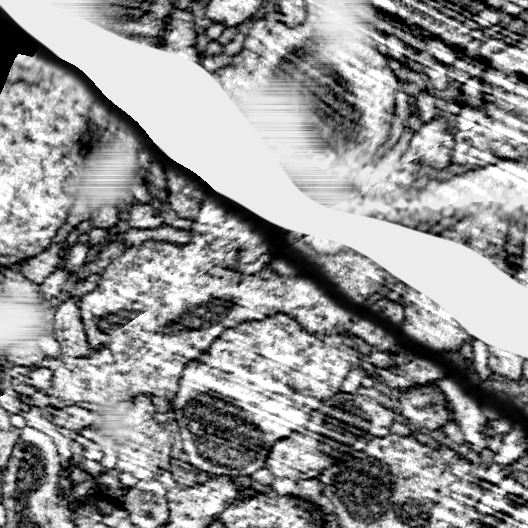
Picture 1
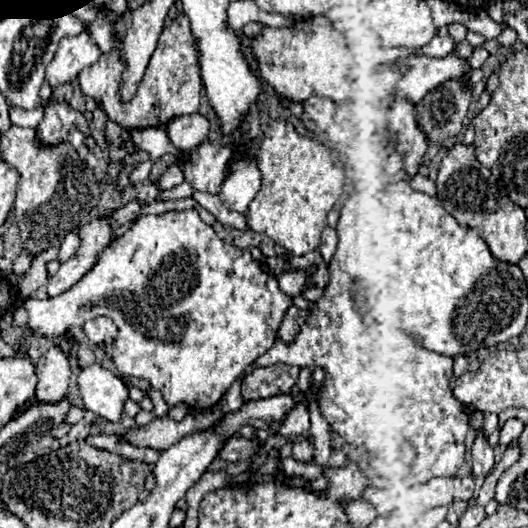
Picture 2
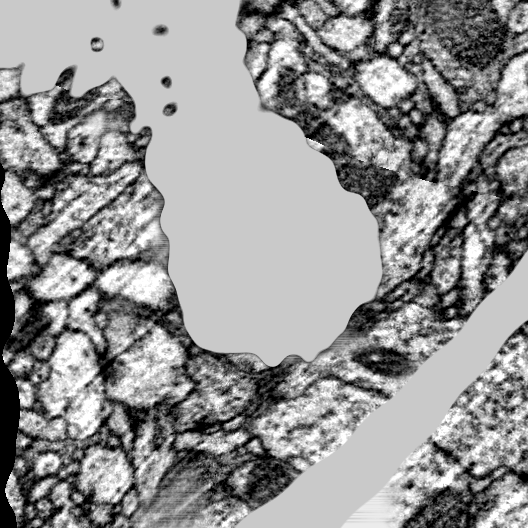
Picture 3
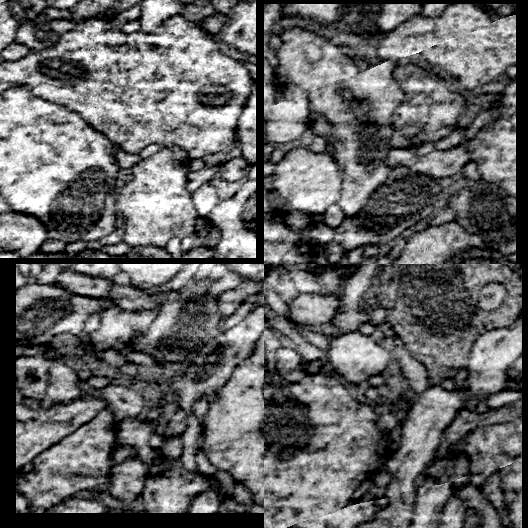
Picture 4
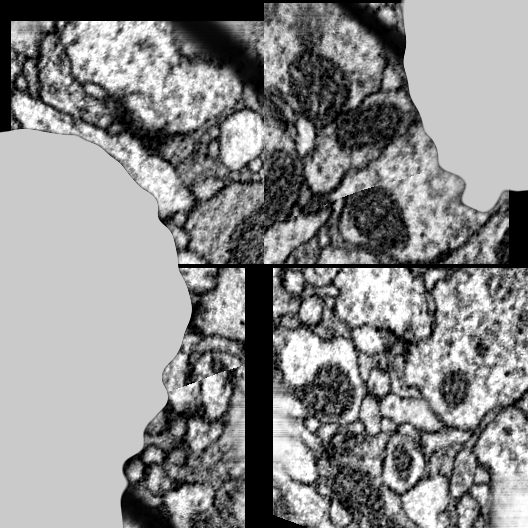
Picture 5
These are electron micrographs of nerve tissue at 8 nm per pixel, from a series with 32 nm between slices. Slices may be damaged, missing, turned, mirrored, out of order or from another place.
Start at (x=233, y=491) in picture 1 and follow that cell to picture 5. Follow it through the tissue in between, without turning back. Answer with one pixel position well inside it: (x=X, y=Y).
(x=277, y=241)

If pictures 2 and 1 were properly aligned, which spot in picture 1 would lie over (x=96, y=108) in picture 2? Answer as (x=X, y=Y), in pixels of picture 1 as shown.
(x=508, y=42)

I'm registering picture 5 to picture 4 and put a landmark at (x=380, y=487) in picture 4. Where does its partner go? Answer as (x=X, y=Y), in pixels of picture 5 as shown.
(x=106, y=123)

